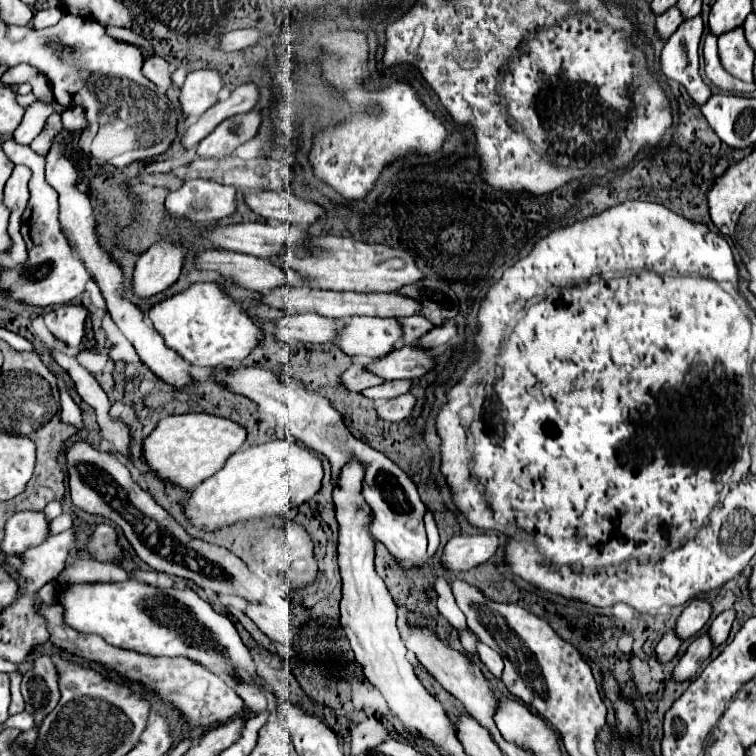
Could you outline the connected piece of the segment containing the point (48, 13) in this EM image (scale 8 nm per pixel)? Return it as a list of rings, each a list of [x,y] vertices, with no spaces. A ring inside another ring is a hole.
[[[46,8],[46,10],[38,10],[32,18],[32,26],[34,28],[48,28],[54,26],[60,18],[62,18],[62,10],[60,8]]]

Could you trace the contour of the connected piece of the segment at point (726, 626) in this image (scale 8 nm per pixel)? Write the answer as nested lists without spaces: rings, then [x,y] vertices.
[[[726,610],[714,618],[714,622],[708,628],[708,636],[712,640],[712,646],[720,646],[722,642],[726,642],[730,628],[732,628],[732,620],[734,620],[734,610]]]

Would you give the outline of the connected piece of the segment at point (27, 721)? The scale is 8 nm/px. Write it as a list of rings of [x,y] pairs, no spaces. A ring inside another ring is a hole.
[[[26,712],[14,714],[2,724],[2,728],[16,728],[16,730],[28,730],[30,726],[32,726],[32,716],[28,716]]]

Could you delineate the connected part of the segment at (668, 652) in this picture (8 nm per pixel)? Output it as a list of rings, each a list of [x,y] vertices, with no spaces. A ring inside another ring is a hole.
[[[666,632],[666,634],[662,636],[662,640],[658,642],[658,646],[656,646],[658,662],[660,662],[660,664],[670,662],[670,660],[676,656],[678,648],[680,648],[680,638],[676,638],[674,632]]]

